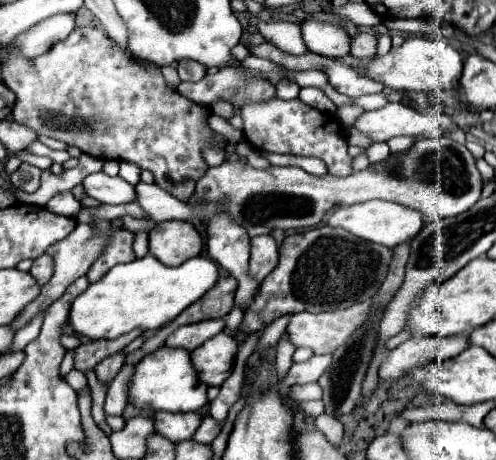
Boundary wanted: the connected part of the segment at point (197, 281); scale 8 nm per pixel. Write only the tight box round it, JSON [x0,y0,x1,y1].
[68,256,218,340]

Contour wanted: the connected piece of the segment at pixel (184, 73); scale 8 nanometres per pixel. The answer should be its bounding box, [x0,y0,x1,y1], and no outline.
[178,60,206,82]

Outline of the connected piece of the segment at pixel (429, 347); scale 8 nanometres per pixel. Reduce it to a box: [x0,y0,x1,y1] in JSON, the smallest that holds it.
[380,334,468,380]

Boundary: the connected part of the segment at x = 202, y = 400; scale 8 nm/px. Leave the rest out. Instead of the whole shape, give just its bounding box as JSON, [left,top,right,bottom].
[128,346,208,412]

